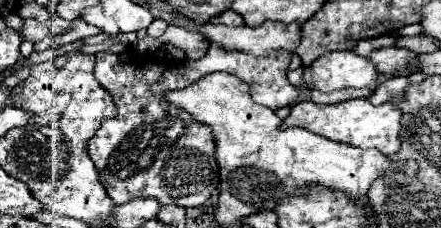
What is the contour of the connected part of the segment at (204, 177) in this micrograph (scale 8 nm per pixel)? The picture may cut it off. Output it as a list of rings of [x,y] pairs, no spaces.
[[[210,44],[210,50],[204,58],[196,62],[186,62],[186,64],[180,64],[180,62],[158,64],[138,56],[134,50],[126,50],[122,54],[96,54],[96,68],[94,68],[96,80],[102,84],[102,88],[110,92],[118,114],[116,118],[106,120],[106,124],[102,124],[98,132],[90,138],[88,156],[96,164],[100,182],[106,188],[112,202],[122,204],[134,198],[154,198],[160,204],[176,204],[184,208],[204,204],[218,190],[218,182],[220,182],[218,166],[214,158],[214,136],[210,134],[208,126],[198,126],[194,118],[190,118],[190,114],[184,114],[184,110],[178,110],[176,106],[166,104],[164,94],[168,90],[192,84],[194,80],[200,80],[202,76],[210,72],[222,70],[246,80],[246,84],[252,90],[254,102],[264,104],[272,110],[278,110],[282,106],[292,106],[298,98],[298,90],[286,78],[290,56],[292,54],[286,50],[274,52],[270,56],[252,56],[240,50],[226,50],[220,44]]]

